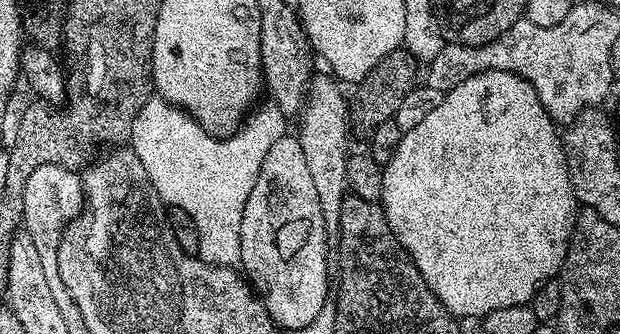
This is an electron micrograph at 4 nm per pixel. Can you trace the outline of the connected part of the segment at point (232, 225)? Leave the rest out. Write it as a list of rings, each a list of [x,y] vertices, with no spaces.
[[[154,96],[147,104],[143,104],[131,124],[128,145],[135,152],[135,156],[143,160],[143,168],[147,168],[147,176],[166,207],[183,208],[183,212],[191,216],[199,232],[197,254],[212,266],[236,267],[240,263],[241,217],[247,204],[247,196],[261,174],[261,165],[271,144],[275,144],[275,140],[279,140],[286,133],[287,115],[273,101],[263,102],[246,117],[240,128],[227,138],[217,138],[216,135],[209,134],[180,106],[172,106],[160,96]]]

